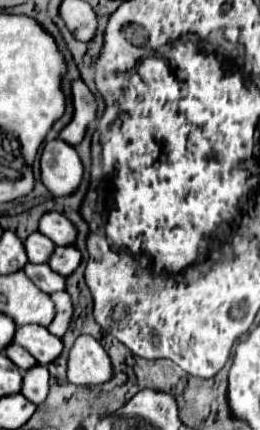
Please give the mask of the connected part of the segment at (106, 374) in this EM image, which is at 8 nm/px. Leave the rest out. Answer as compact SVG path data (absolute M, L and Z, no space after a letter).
M79 336L69 352L69 382L77 386L97 386L109 382L113 376L113 362L105 348L93 336Z

